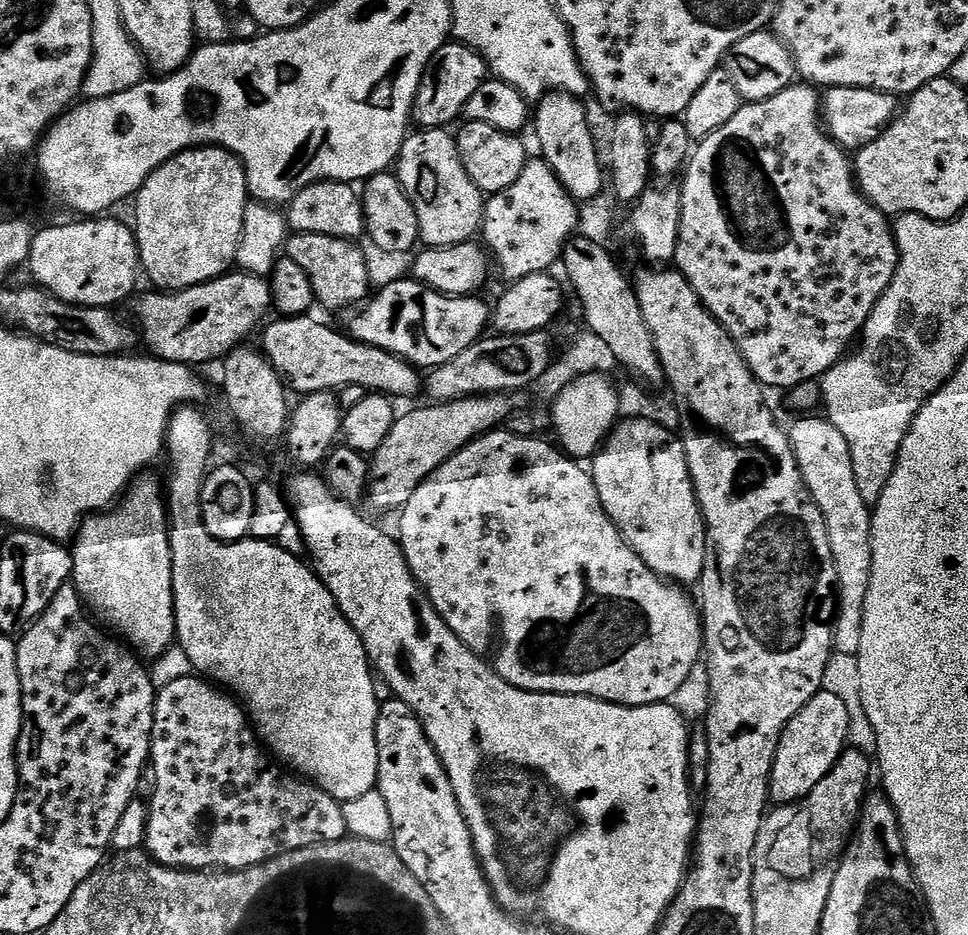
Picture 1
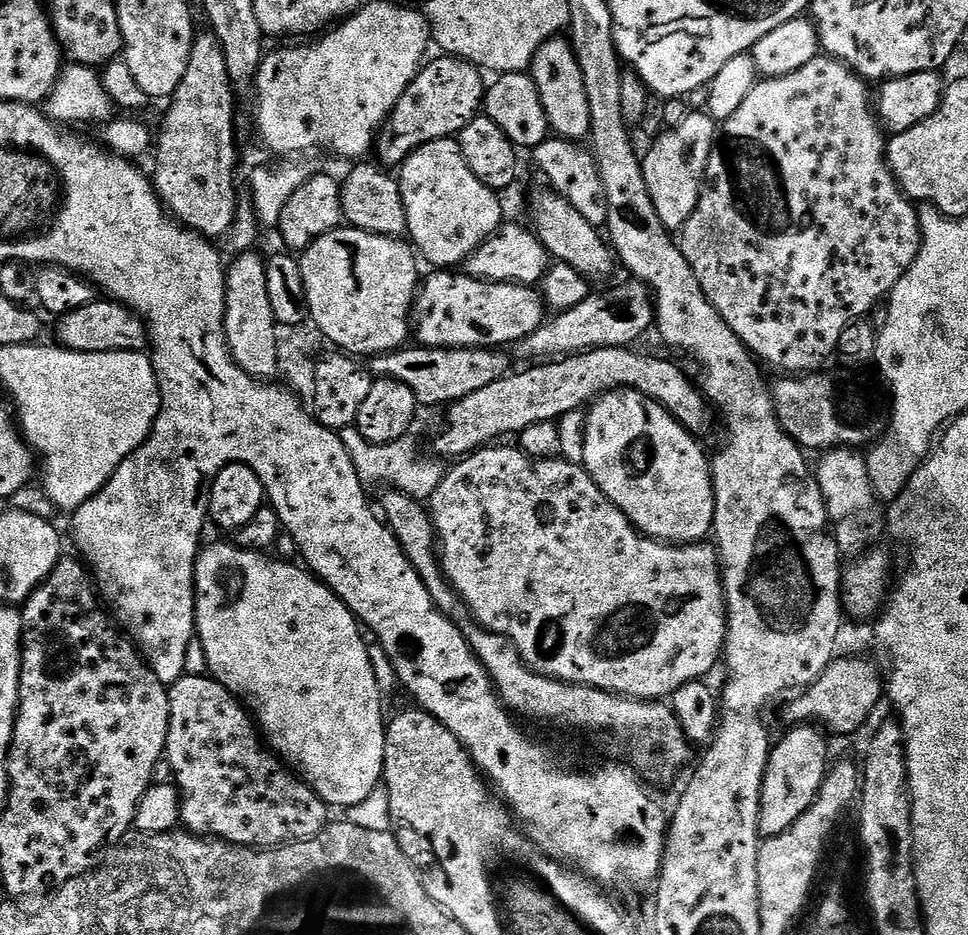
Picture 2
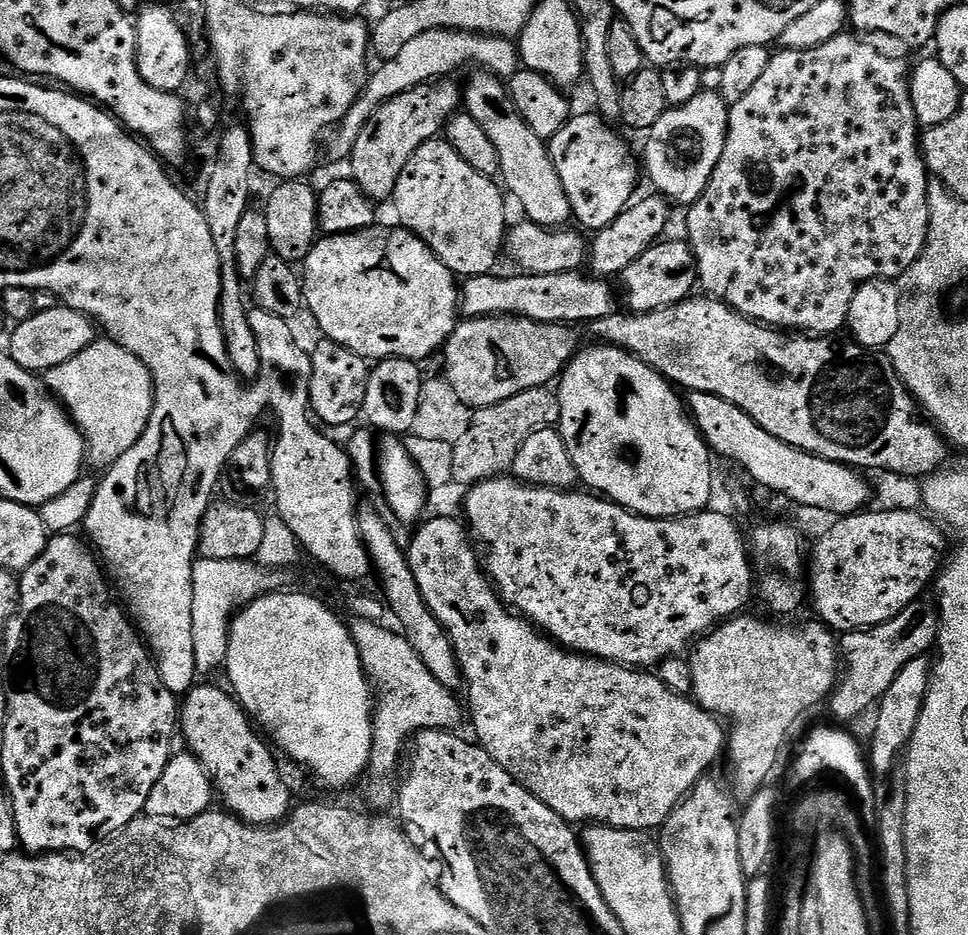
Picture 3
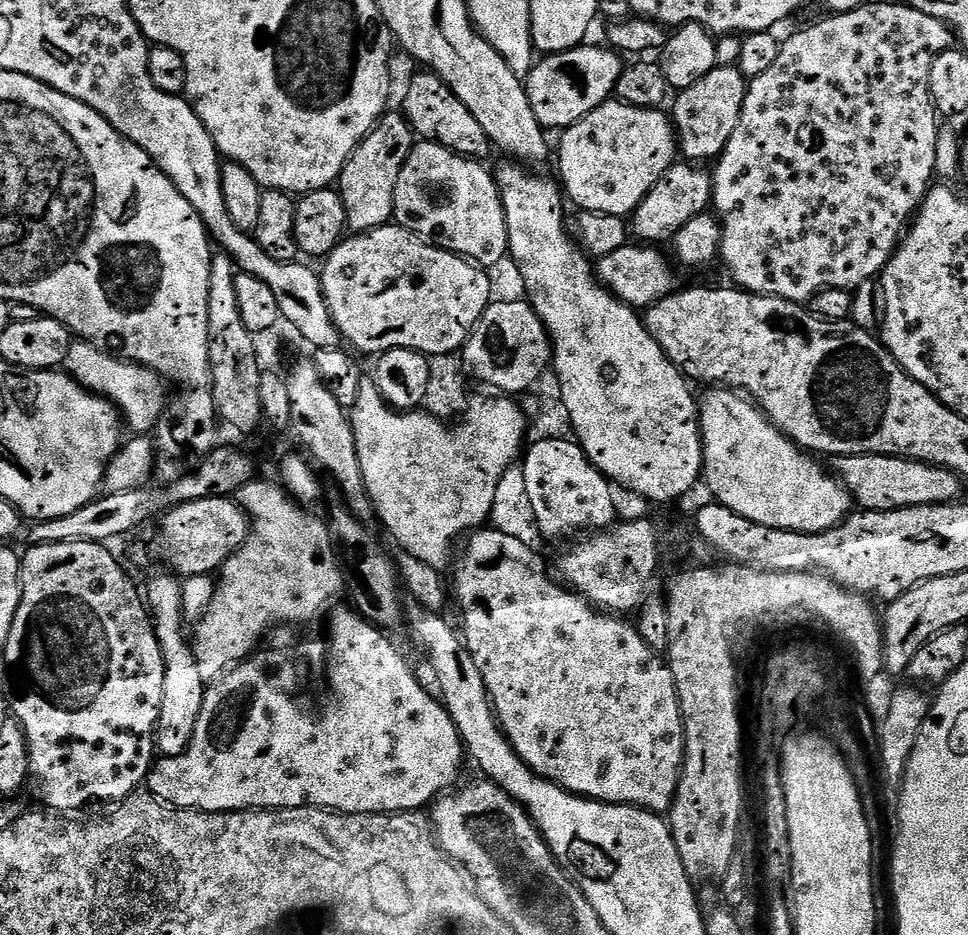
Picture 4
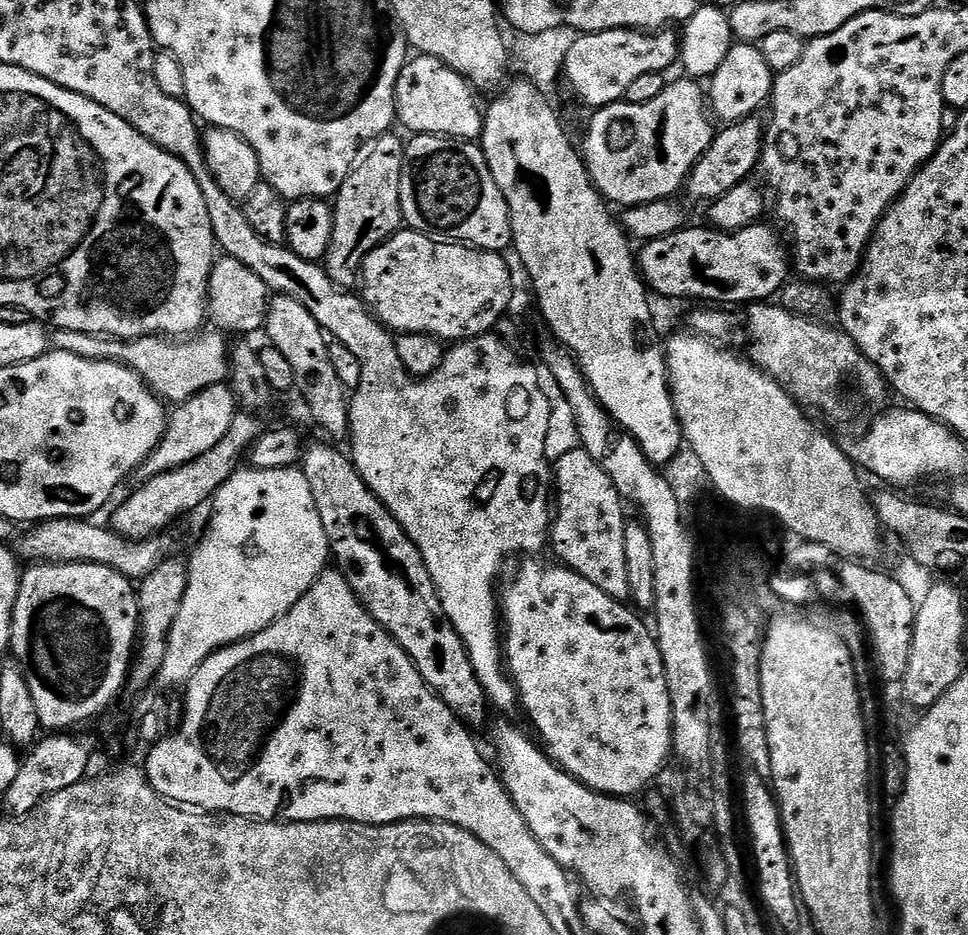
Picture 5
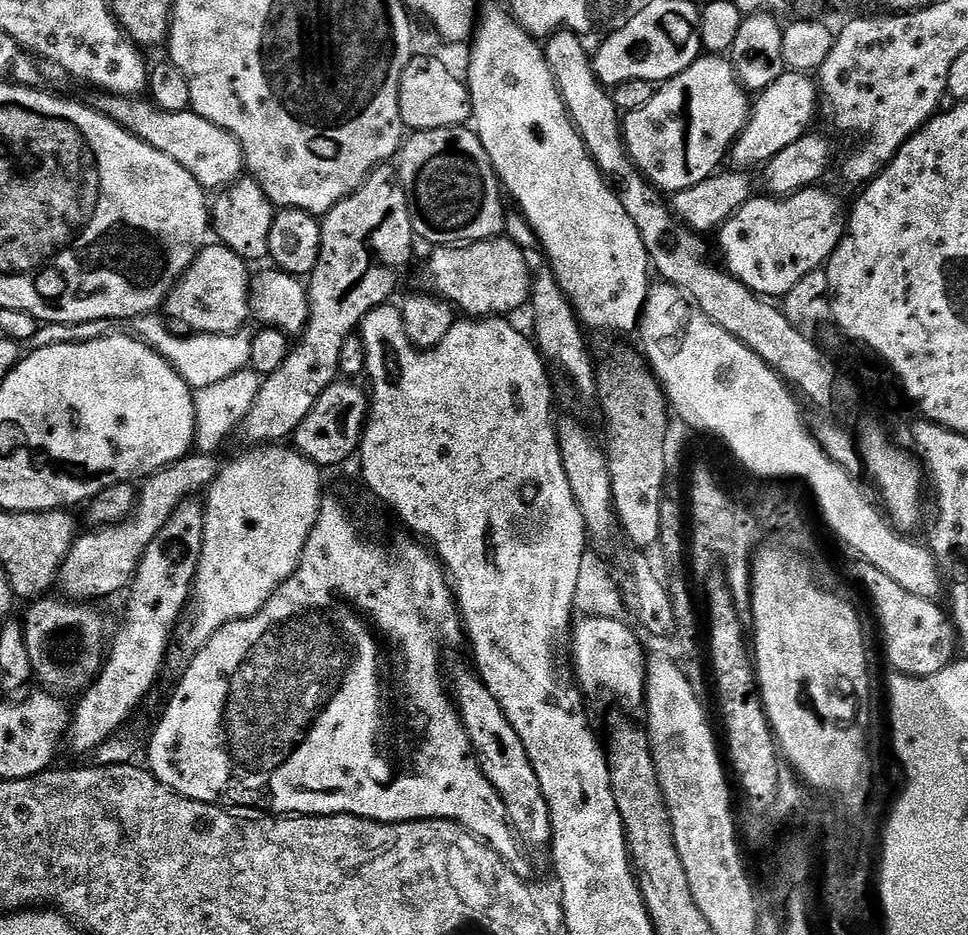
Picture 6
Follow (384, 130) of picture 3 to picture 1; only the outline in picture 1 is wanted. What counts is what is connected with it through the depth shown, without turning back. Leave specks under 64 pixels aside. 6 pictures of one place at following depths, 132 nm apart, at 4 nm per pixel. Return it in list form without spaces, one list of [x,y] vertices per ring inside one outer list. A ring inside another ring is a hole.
[[[459,42],[442,45],[434,54],[434,58],[430,58],[422,82],[416,91],[416,97],[412,103],[411,123],[420,130],[447,129],[452,126],[448,124],[455,125],[464,115],[466,102],[470,102],[470,97],[477,92],[478,86],[482,86],[482,82],[489,79],[489,76],[487,62],[473,48],[468,48]]]

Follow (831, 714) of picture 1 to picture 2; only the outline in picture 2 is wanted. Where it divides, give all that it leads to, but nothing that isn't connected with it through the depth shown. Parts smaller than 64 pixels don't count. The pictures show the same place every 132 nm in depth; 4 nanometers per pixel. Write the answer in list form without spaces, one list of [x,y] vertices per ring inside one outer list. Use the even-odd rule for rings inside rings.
[[[805,724],[805,725],[795,725],[788,730],[788,734],[776,745],[773,745],[771,752],[769,753],[768,764],[766,774],[763,776],[762,784],[762,794],[760,795],[760,804],[759,804],[759,832],[763,839],[768,839],[770,837],[777,836],[780,833],[784,833],[785,830],[789,828],[794,822],[802,816],[802,814],[809,808],[809,806],[816,800],[817,794],[820,792],[821,782],[824,781],[824,778],[827,775],[828,769],[828,756],[827,756],[827,746],[825,735],[823,736],[818,732],[820,731],[815,725]]]

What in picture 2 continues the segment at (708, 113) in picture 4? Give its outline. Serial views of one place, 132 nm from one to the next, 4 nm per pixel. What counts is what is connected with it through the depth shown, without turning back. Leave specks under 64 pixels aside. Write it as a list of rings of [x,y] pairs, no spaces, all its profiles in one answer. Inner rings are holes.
[[[689,111],[686,122],[677,128],[669,128],[660,133],[647,145],[648,153],[642,156],[646,190],[654,202],[654,210],[669,230],[683,229],[684,224],[694,214],[700,197],[700,187],[704,184],[706,166],[713,148],[718,143],[717,121],[710,119],[707,111]]]

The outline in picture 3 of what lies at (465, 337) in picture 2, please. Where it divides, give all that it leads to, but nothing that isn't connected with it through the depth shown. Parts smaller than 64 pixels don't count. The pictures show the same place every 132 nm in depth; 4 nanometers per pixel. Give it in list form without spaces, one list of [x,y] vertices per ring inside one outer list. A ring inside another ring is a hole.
[[[583,271],[563,272],[562,274],[515,274],[500,277],[500,274],[487,276],[469,276],[462,284],[462,312],[465,317],[474,316],[525,316],[543,324],[566,324],[569,326],[587,326],[593,320],[601,320],[618,311],[616,292],[607,279]]]

